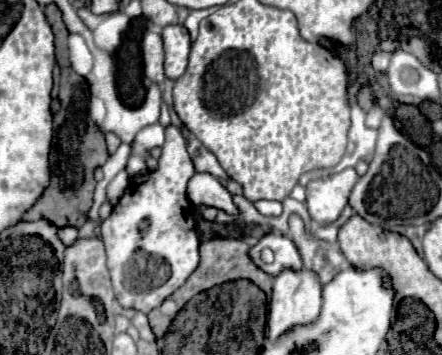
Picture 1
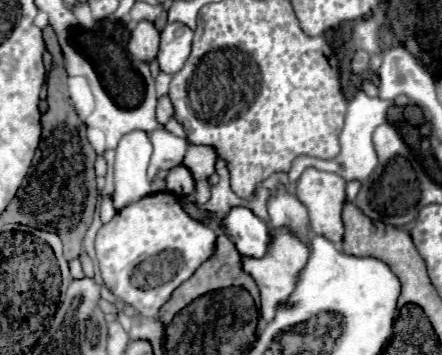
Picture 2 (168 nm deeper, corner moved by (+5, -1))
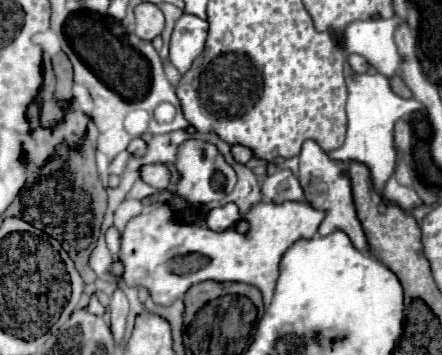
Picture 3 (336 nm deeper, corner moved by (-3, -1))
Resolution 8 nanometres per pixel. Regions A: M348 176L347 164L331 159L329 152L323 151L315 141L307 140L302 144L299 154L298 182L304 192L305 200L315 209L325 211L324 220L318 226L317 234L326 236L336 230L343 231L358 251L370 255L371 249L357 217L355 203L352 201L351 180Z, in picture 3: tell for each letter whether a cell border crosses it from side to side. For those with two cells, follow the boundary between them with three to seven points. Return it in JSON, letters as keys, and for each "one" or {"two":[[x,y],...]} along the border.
{"A":"one"}

